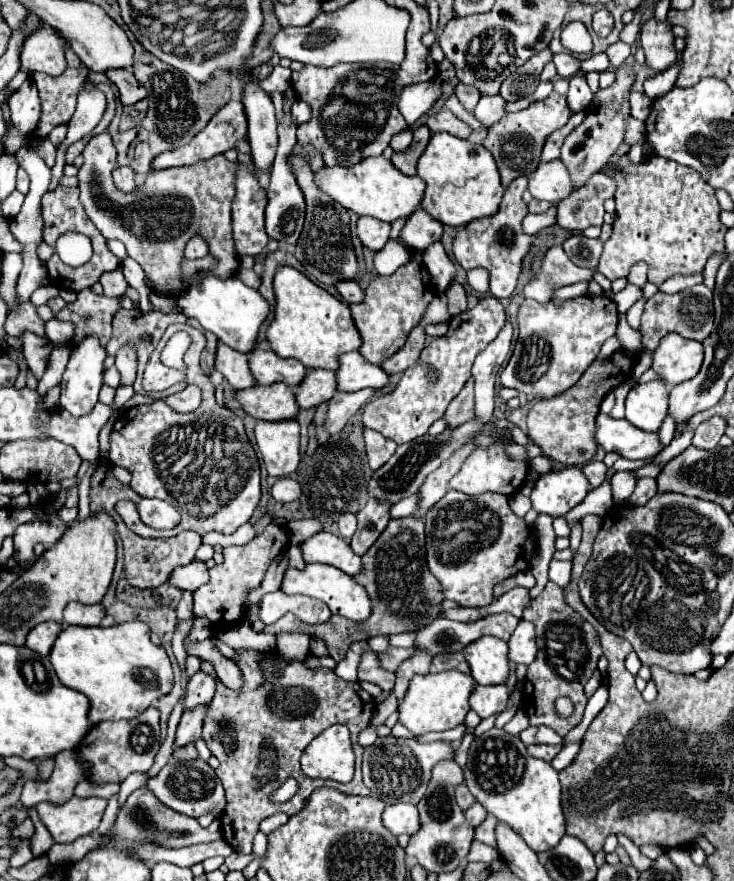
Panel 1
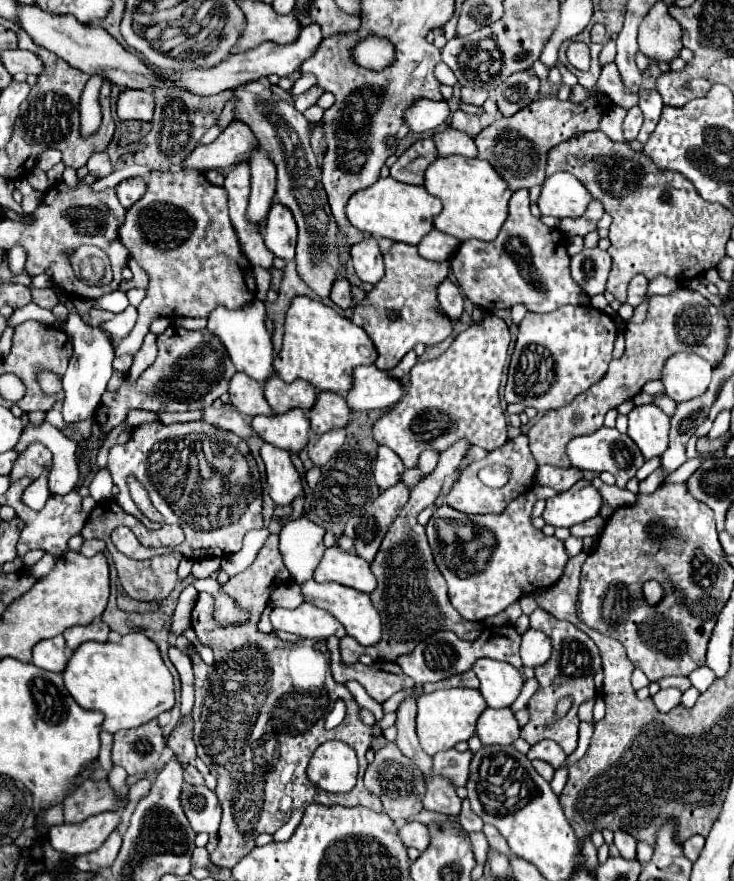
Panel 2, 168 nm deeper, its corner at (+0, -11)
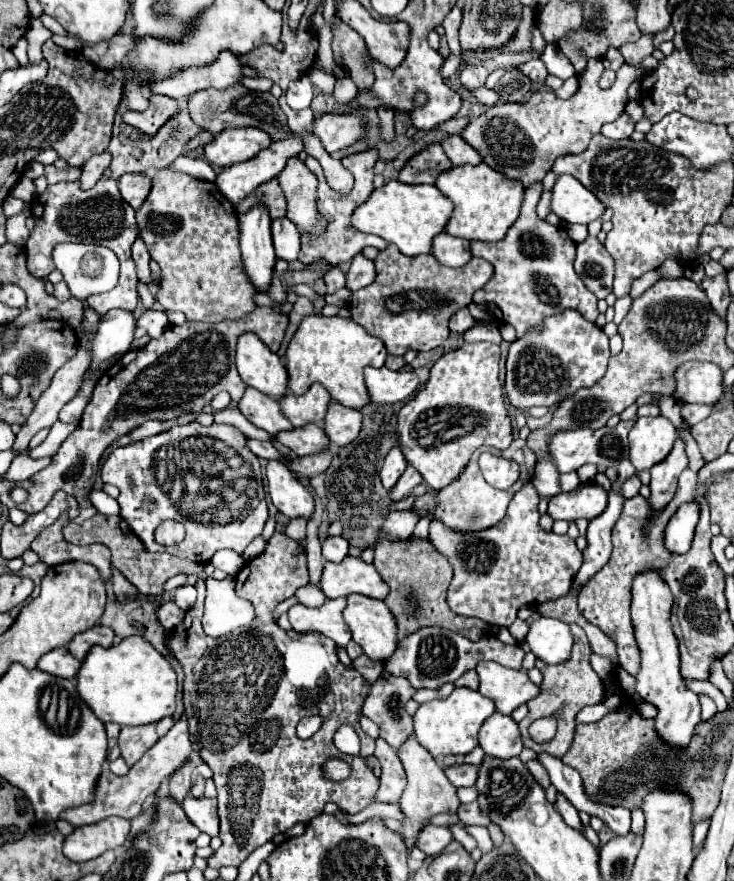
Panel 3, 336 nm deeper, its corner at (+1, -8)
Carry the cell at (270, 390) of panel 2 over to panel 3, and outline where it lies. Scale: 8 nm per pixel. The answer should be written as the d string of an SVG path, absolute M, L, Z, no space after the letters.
M311 386L303 396L287 394L279 400L281 412L293 422L295 428L303 428L307 424L323 426L329 402L329 392L323 386Z

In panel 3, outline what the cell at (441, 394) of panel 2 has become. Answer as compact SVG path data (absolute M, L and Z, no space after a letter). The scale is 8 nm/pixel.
M491 342L463 344L461 348L443 354L431 368L431 376L413 400L409 400L397 422L399 448L407 462L415 466L423 480L441 490L455 482L469 464L473 450L493 446L505 450L513 436L511 416L503 402L499 382L499 346Z

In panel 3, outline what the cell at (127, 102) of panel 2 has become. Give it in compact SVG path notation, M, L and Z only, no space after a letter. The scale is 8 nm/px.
M153 94L153 98L149 100L149 108L145 112L141 112L141 114L125 112L123 122L145 132L147 136L155 136L157 130L179 112L181 112L181 106L175 98Z

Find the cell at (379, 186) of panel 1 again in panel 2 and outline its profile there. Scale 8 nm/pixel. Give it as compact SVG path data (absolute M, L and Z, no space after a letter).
M380 177L374 185L356 191L346 203L346 217L352 227L372 237L388 237L392 241L404 241L410 245L418 245L418 241L434 227L432 217L440 211L442 203L424 187L406 185L392 177Z

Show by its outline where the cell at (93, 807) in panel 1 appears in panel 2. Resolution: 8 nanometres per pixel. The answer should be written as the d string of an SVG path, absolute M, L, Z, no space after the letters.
M116 811L98 813L82 823L62 823L48 829L50 845L66 855L84 855L102 845L102 841L118 827L120 817Z

